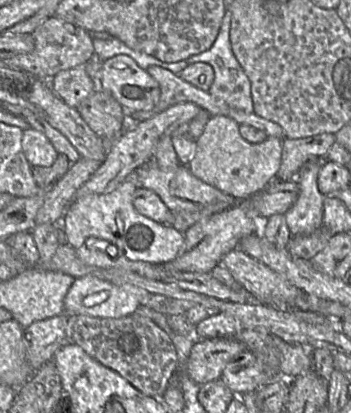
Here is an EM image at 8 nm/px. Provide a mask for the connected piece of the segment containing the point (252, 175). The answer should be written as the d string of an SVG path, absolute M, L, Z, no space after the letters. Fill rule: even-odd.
M213 115L207 120L201 136L195 140L195 153L187 167L203 182L237 200L246 199L263 191L276 178L281 165L282 141L280 138L268 137L261 143L250 143L240 135L237 122L225 116Z

